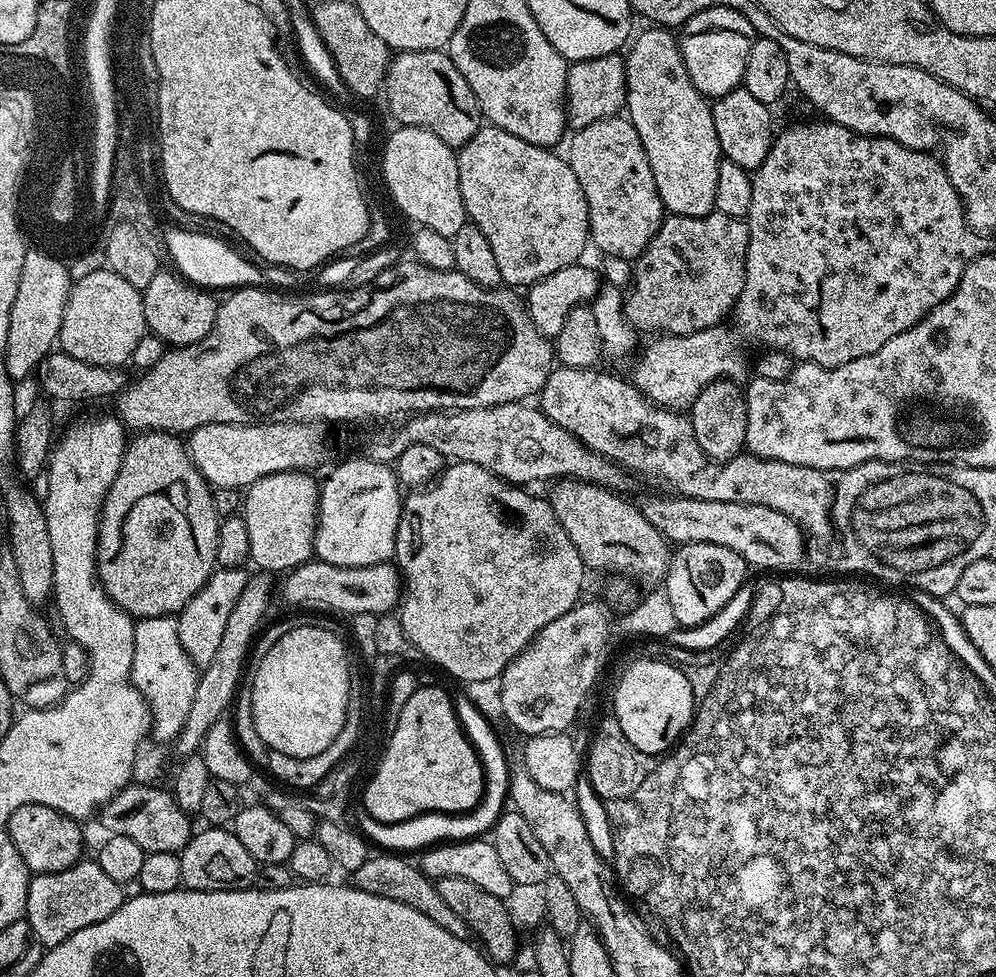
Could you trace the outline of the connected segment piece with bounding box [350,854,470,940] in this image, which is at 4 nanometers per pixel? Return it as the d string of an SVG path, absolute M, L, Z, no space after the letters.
M400 854L380 855L384 856L369 855L368 860L362 862L362 866L358 866L358 870L351 872L351 887L366 890L366 894L378 894L378 898L394 898L394 902L402 902L406 906L418 910L418 914L426 914L426 918L430 918L430 922L442 926L442 930L450 930L450 934L454 934L454 938L469 939L470 933L466 922L462 922L462 918L458 914L454 914L453 908L442 899L442 894L438 894L435 883L425 876L413 861L411 864L410 861L403 860L400 857L403 855Z

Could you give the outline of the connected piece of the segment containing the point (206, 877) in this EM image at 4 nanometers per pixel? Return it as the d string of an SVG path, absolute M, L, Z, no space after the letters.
M204 826L193 835L191 842L178 853L182 862L182 885L190 892L240 892L256 882L257 863L224 826Z

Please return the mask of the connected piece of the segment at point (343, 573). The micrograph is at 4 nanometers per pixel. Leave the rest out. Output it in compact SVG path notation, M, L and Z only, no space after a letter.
M316 558L307 564L299 564L283 577L284 585L279 585L278 596L288 604L297 604L300 608L329 608L332 612L345 612L348 618L358 614L370 614L381 617L391 613L402 599L402 577L395 563L375 564L374 566L334 566Z

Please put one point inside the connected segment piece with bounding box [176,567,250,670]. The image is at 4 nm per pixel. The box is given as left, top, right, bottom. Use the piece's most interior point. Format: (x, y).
(201, 623)

